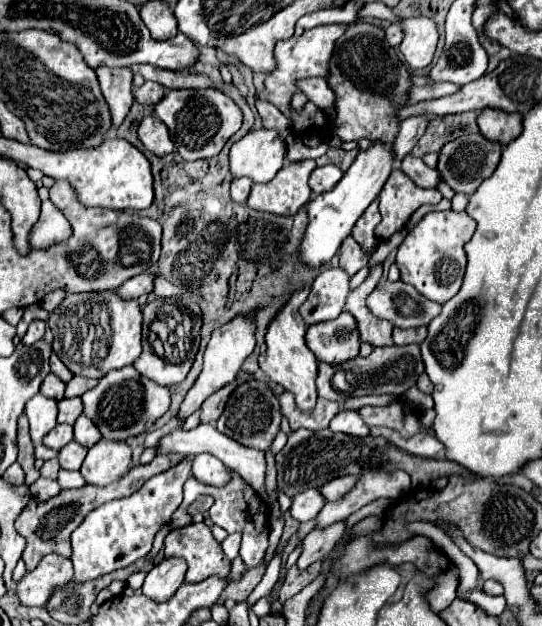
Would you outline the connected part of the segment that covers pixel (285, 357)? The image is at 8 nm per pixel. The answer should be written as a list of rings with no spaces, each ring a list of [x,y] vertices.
[[[300,287],[292,291],[292,297],[288,299],[288,303],[276,313],[276,317],[270,321],[264,341],[266,341],[266,351],[260,355],[258,363],[260,369],[266,373],[266,377],[278,385],[282,385],[284,389],[292,391],[296,397],[296,405],[304,411],[304,409],[312,409],[316,403],[316,369],[318,369],[318,361],[312,355],[312,351],[306,347],[304,343],[304,333],[306,333],[306,323],[298,313],[298,307],[306,301],[310,293],[310,287]]]

